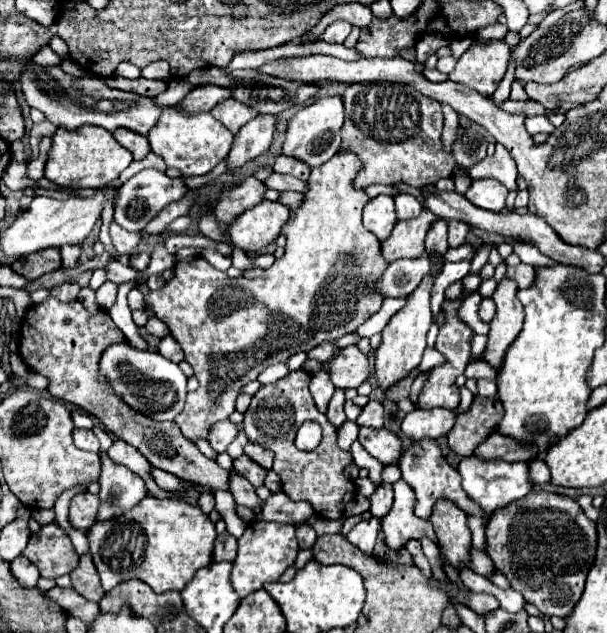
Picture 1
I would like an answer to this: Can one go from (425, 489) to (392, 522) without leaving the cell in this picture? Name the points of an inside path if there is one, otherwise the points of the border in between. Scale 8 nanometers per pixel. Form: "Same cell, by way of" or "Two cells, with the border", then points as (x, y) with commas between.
Two cells, with the border (401, 479), (403, 481), (408, 482), (408, 484), (411, 486), (411, 489), (414, 489), (415, 497), (417, 498), (414, 512), (420, 518), (430, 519)

